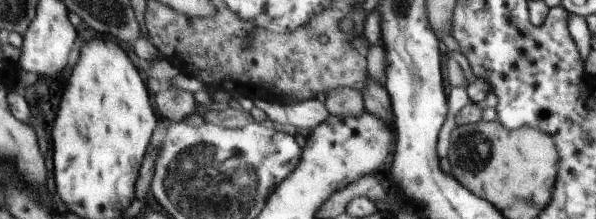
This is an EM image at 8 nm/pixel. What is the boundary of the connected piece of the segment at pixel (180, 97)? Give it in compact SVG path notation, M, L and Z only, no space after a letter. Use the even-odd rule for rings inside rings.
M168 87L161 89L154 96L154 105L160 116L173 122L185 120L188 116L198 114L194 93L186 89Z

